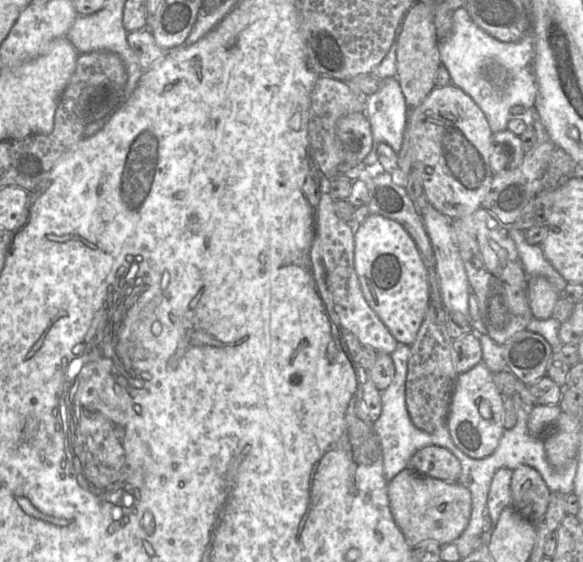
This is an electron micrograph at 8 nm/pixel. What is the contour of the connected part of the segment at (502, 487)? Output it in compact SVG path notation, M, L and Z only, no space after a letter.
M500 468L492 478L487 498L487 511L491 518L489 530L495 529L502 510L511 505L510 483L512 473L512 469Z

